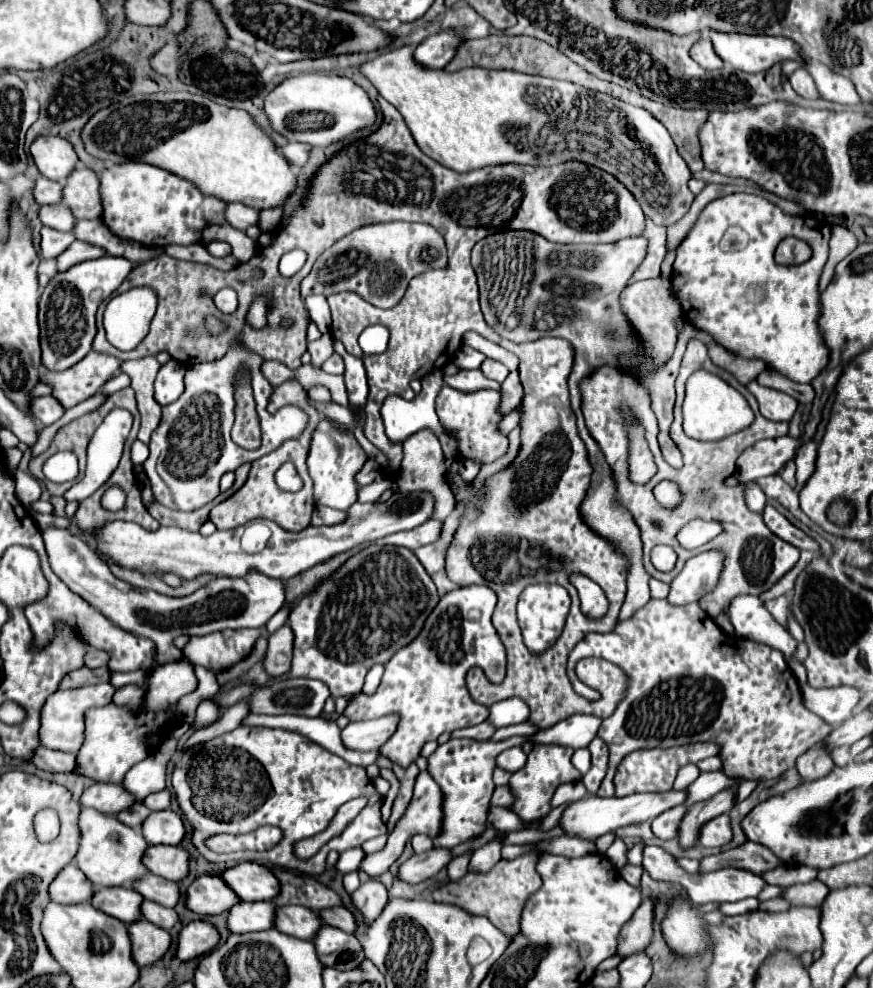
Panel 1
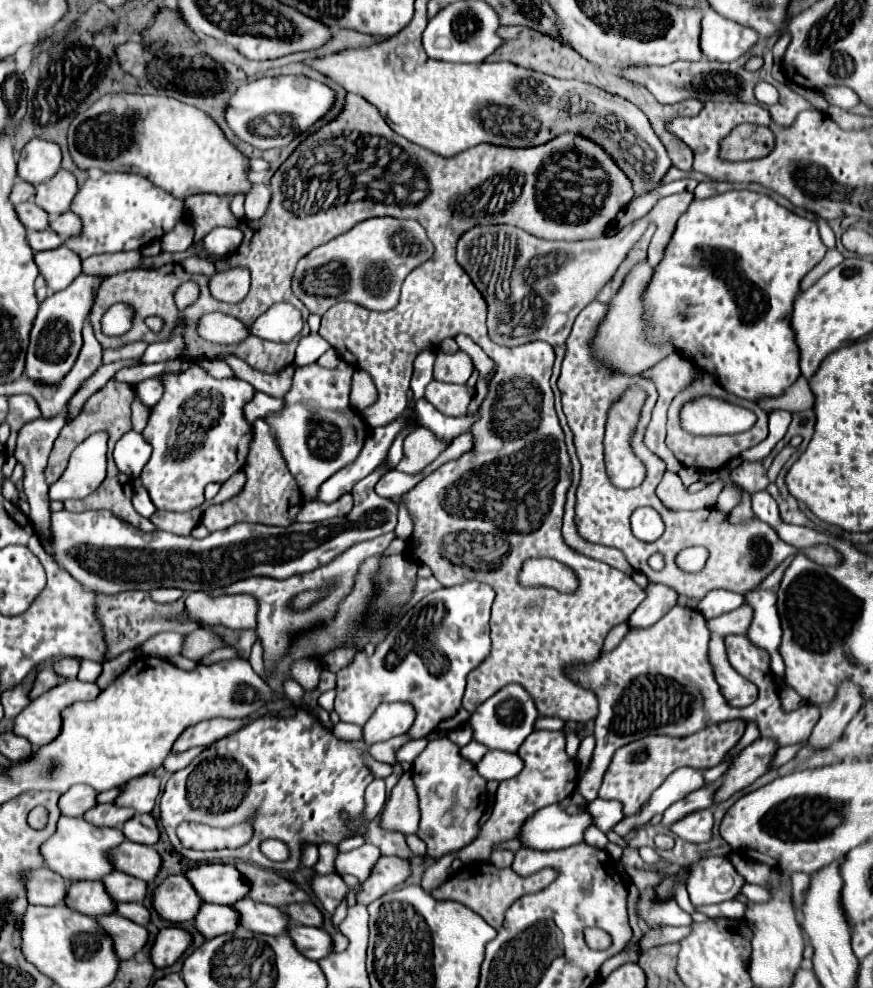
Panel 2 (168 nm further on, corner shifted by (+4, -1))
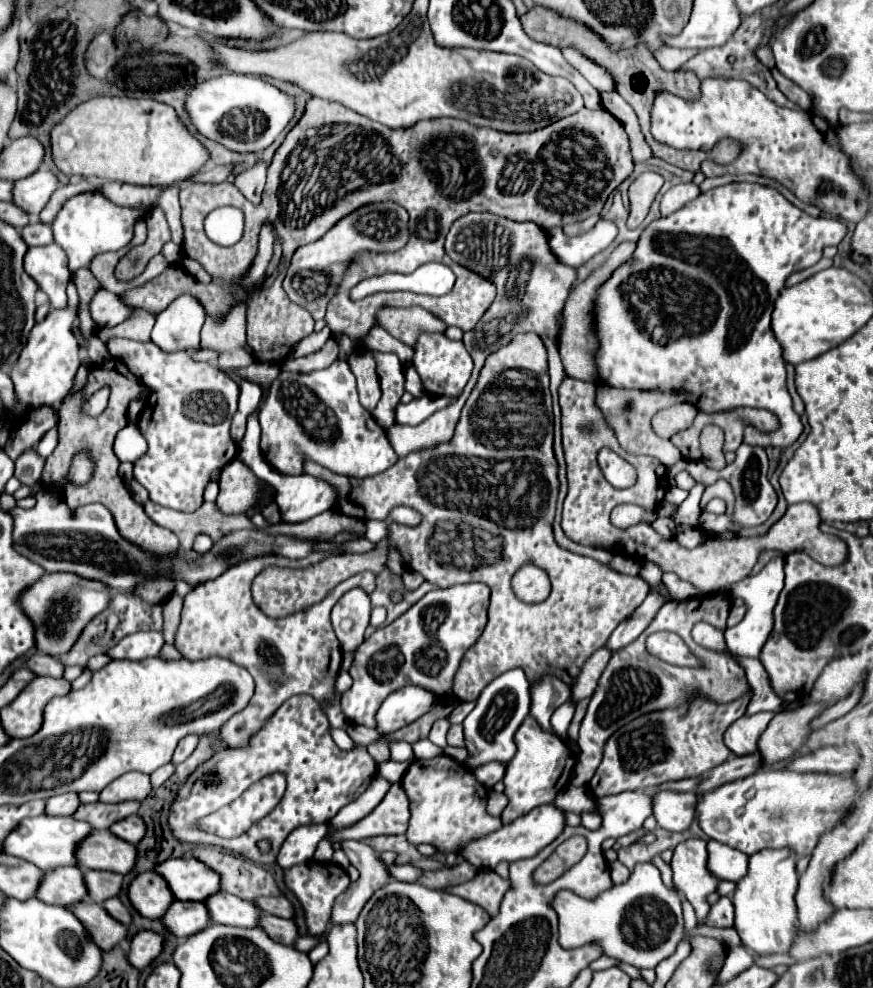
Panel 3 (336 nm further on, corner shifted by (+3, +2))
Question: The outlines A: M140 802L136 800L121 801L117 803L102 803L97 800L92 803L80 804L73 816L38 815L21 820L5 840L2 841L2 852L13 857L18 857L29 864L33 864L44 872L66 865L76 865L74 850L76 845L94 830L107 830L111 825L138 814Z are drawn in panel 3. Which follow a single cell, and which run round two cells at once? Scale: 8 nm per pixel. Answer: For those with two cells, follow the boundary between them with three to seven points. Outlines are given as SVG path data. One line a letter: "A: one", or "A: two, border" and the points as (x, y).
A: two, border (71, 816), (84, 820), (92, 826), (93, 830)

